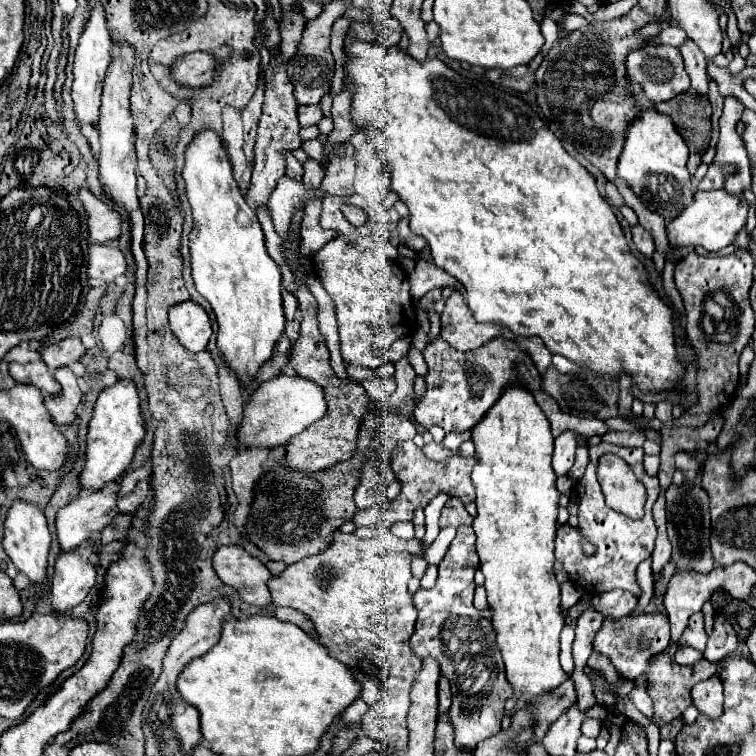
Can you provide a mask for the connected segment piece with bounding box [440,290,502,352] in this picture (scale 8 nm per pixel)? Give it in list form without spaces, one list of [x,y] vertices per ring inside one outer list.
[[[454,290],[446,300],[446,308],[440,314],[440,318],[442,318],[440,338],[460,352],[480,348],[488,340],[502,334],[500,326],[496,324],[478,324],[472,318],[472,312],[458,290]]]

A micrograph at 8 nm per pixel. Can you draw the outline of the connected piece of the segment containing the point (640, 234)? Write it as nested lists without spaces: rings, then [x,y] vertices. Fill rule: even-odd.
[[[640,224],[632,226],[632,240],[636,244],[636,248],[646,256],[646,258],[652,258],[652,252],[654,252],[654,240],[652,240],[652,234],[648,230],[644,230]]]

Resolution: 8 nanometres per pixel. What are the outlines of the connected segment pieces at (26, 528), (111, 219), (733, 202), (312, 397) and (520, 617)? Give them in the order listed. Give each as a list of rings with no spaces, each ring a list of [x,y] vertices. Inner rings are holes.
[[[14,502],[12,508],[8,510],[6,522],[4,522],[4,550],[14,562],[14,566],[28,576],[30,582],[40,584],[46,580],[46,570],[48,570],[48,554],[50,554],[50,530],[44,512],[30,504],[30,502]]]
[[[88,188],[80,190],[80,200],[88,210],[88,228],[90,228],[90,242],[106,244],[110,240],[118,240],[122,228],[120,212],[108,204],[106,200],[94,196]]]
[[[724,188],[722,190],[704,190],[694,194],[692,206],[688,206],[676,220],[672,220],[666,230],[668,230],[668,240],[670,244],[678,246],[704,246],[710,252],[718,252],[726,246],[730,246],[738,232],[746,226],[748,218],[748,200],[744,196],[732,196]]]
[[[278,374],[260,384],[258,390],[250,396],[244,406],[244,420],[238,428],[238,444],[240,446],[268,446],[276,448],[278,444],[290,442],[296,434],[308,428],[312,422],[320,420],[326,414],[324,390],[298,374]]]
[[[510,386],[502,392],[494,408],[488,410],[484,420],[472,430],[472,442],[476,444],[476,454],[480,456],[472,470],[472,482],[478,494],[474,532],[480,570],[486,576],[484,588],[488,608],[492,610],[490,622],[496,632],[496,646],[502,652],[506,680],[514,690],[514,700],[524,698],[530,704],[538,694],[550,692],[568,680],[558,660],[564,616],[560,612],[560,584],[554,576],[554,538],[560,498],[556,490],[556,474],[550,464],[554,438],[550,434],[550,424],[532,394],[524,386]]]

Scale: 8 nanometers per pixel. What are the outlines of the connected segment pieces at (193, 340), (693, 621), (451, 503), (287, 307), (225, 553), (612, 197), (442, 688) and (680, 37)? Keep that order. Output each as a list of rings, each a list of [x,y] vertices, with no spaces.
[[[192,300],[176,304],[168,310],[168,320],[174,336],[188,352],[196,354],[200,350],[206,350],[212,332],[210,318],[200,304],[194,304]]]
[[[696,612],[689,618],[688,626],[682,633],[682,638],[680,638],[680,646],[686,644],[686,646],[692,646],[692,648],[704,652],[706,640],[708,640],[708,636],[706,636],[706,630],[704,630],[704,614]]]
[[[450,498],[442,508],[440,526],[468,526],[468,524],[472,524],[472,516],[464,508],[464,504],[458,498]]]
[[[284,290],[284,312],[286,312],[286,318],[292,320],[296,316],[296,310],[298,310],[298,302],[296,302],[296,296],[288,290]]]
[[[220,546],[214,554],[214,570],[224,584],[232,586],[240,594],[242,602],[252,606],[270,604],[266,582],[272,574],[242,546]]]
[[[608,180],[605,183],[605,191],[607,199],[616,208],[619,208],[624,203],[624,199],[622,198],[622,195],[620,194],[616,186]]]
[[[440,674],[440,680],[438,680],[438,700],[440,700],[438,716],[442,716],[450,708],[450,702],[452,702],[452,694],[450,694],[450,688],[448,688],[448,680],[444,680],[442,674]]]
[[[666,28],[658,34],[660,44],[668,44],[674,48],[680,48],[686,42],[686,38],[688,38],[688,34],[682,28]]]

